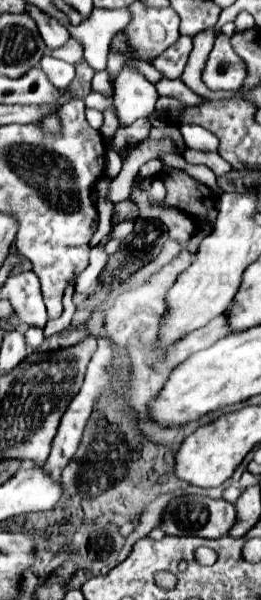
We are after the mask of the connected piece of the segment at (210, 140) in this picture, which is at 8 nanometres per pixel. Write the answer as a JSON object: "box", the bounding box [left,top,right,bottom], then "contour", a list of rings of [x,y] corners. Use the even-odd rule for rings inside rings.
{"box":[181,125,219,151],"contour":[[[181,125],[181,135],[183,141],[189,149],[199,149],[199,151],[217,151],[219,147],[219,139],[211,137],[215,133],[211,133],[209,129],[201,127],[201,125]]]}

